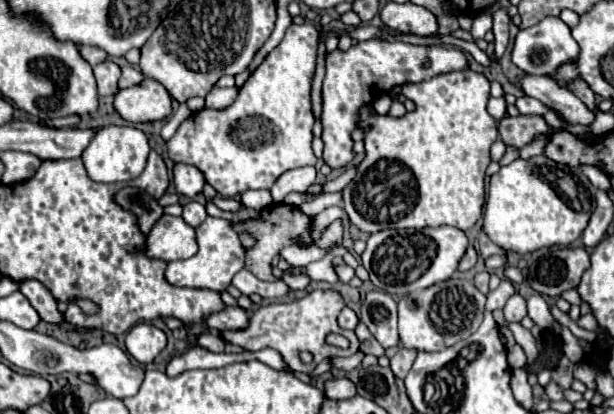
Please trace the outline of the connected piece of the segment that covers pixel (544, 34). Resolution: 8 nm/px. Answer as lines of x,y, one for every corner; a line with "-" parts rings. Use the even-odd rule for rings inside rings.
546,17
534,27
518,31
512,51
512,61
528,75
554,75
560,65
576,61
578,55
580,55
580,45
572,37
570,27
560,17

